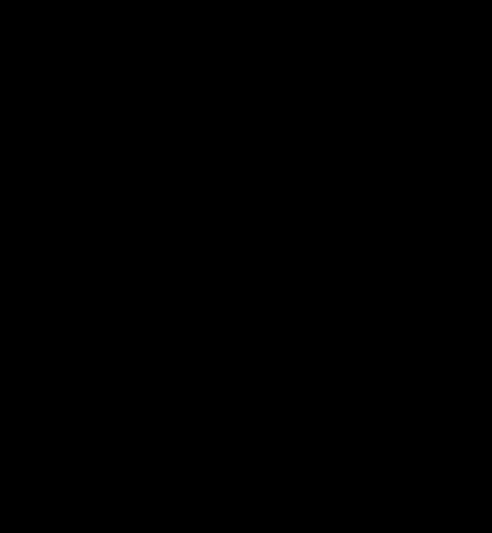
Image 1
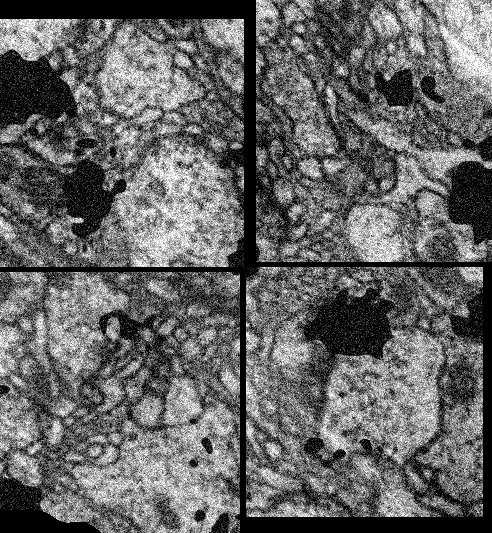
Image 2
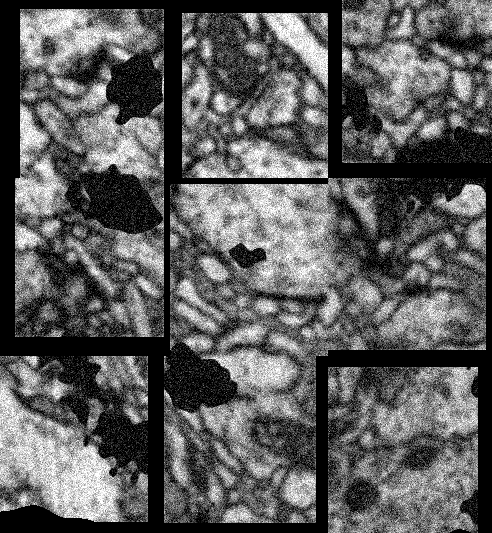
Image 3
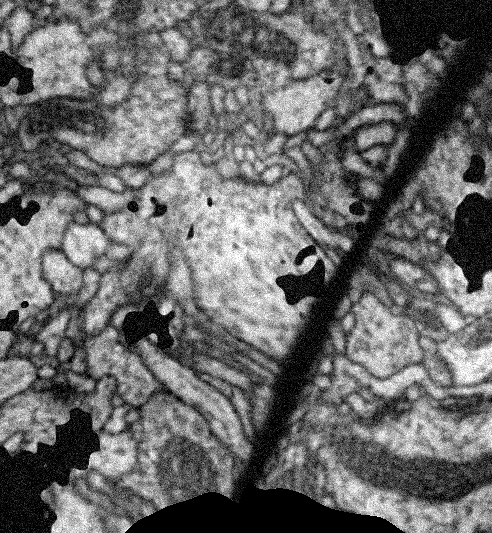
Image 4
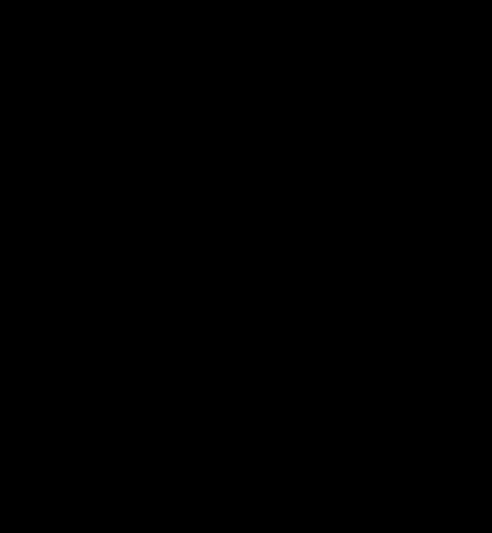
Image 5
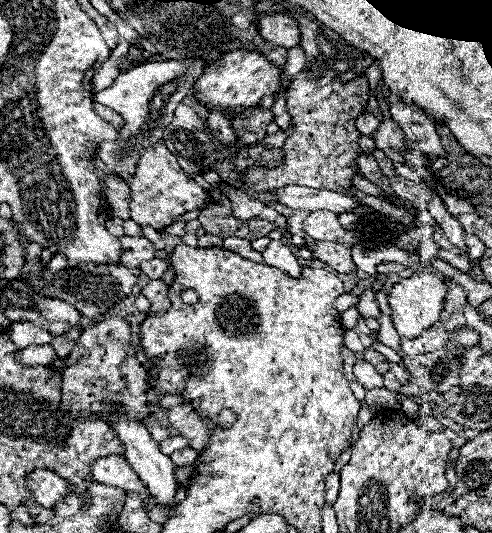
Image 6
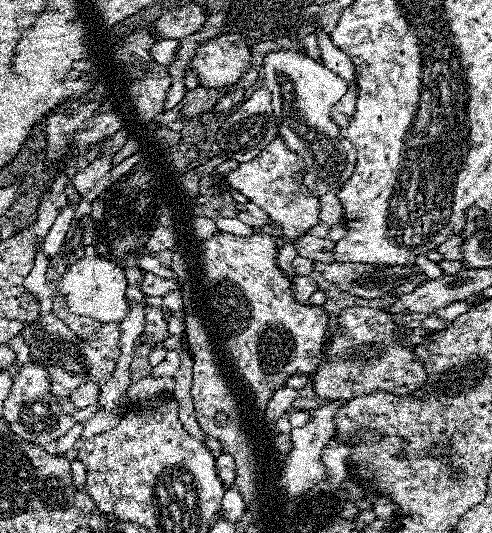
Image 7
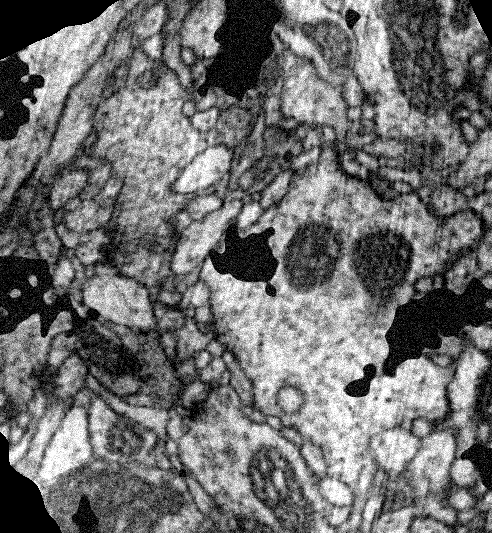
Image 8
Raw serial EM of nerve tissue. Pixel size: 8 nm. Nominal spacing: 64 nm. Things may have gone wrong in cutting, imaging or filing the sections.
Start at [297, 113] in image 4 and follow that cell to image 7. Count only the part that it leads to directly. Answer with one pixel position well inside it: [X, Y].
[94, 287]

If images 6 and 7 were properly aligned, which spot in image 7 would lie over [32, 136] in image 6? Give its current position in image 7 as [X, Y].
[429, 126]

